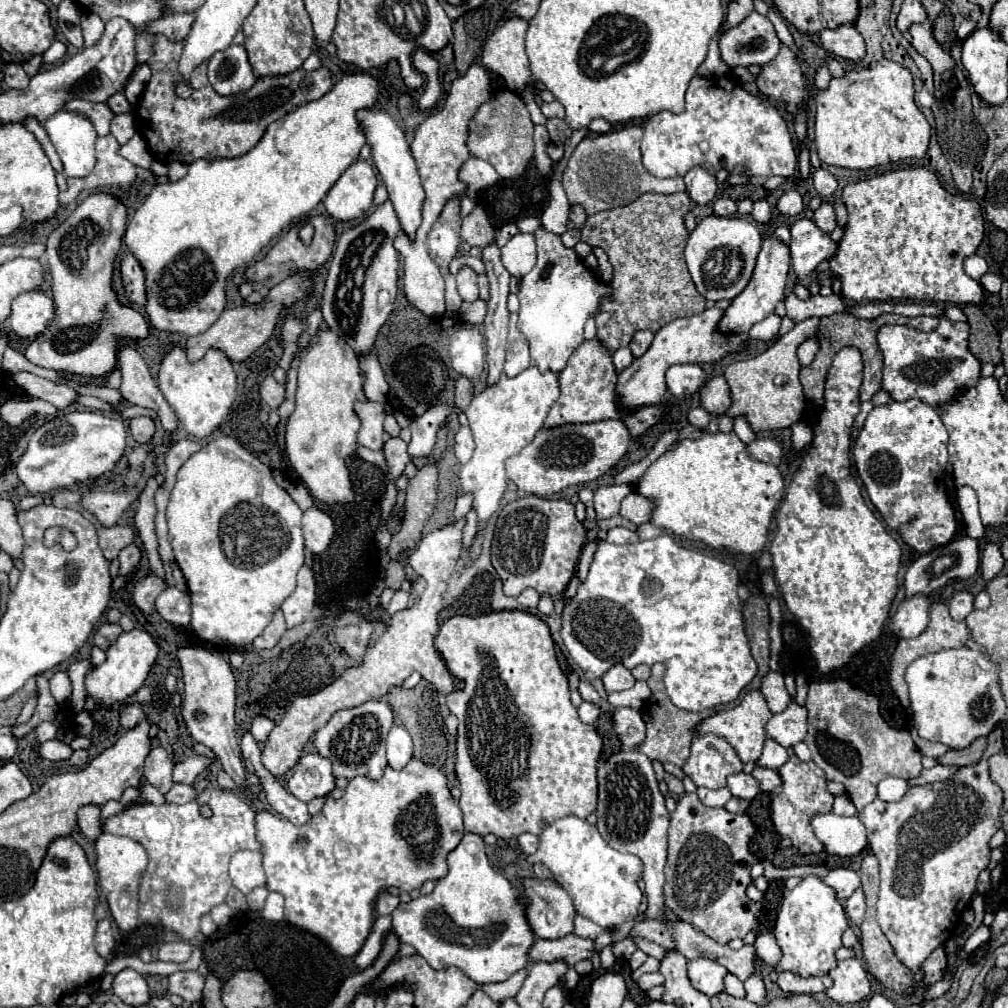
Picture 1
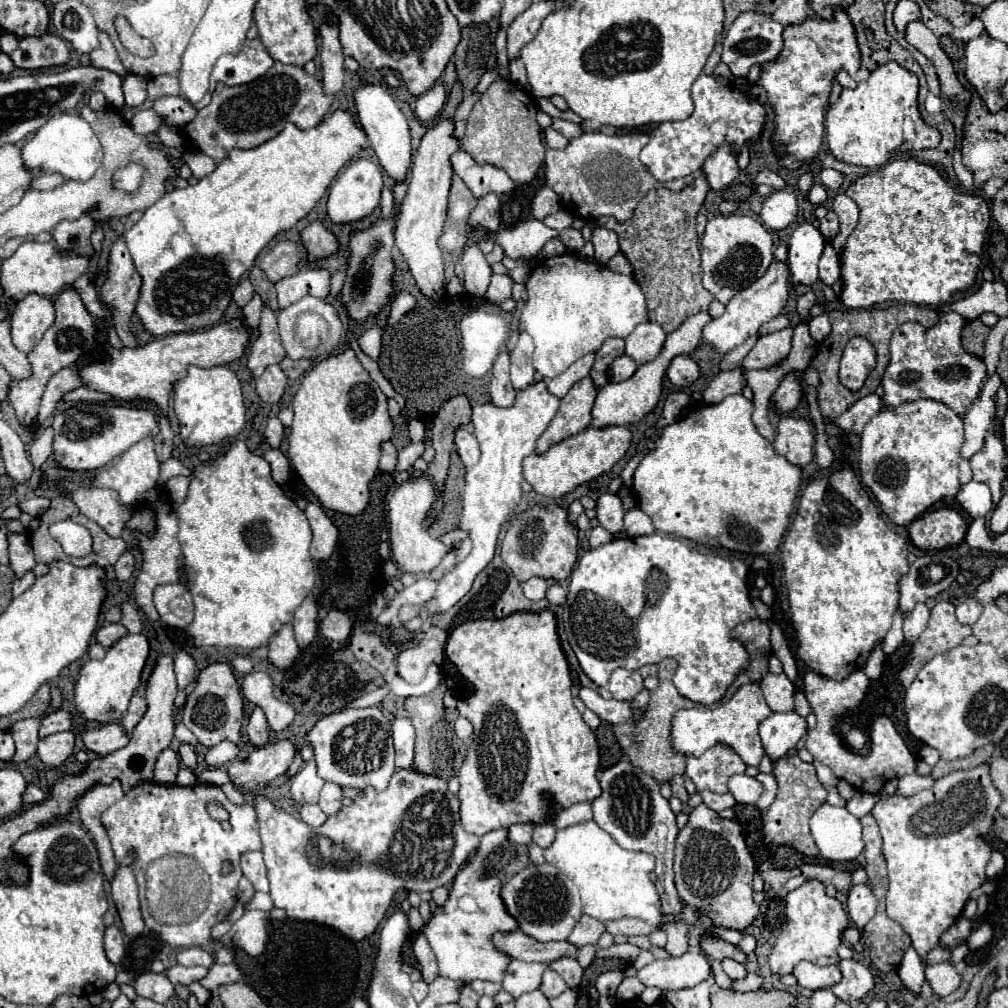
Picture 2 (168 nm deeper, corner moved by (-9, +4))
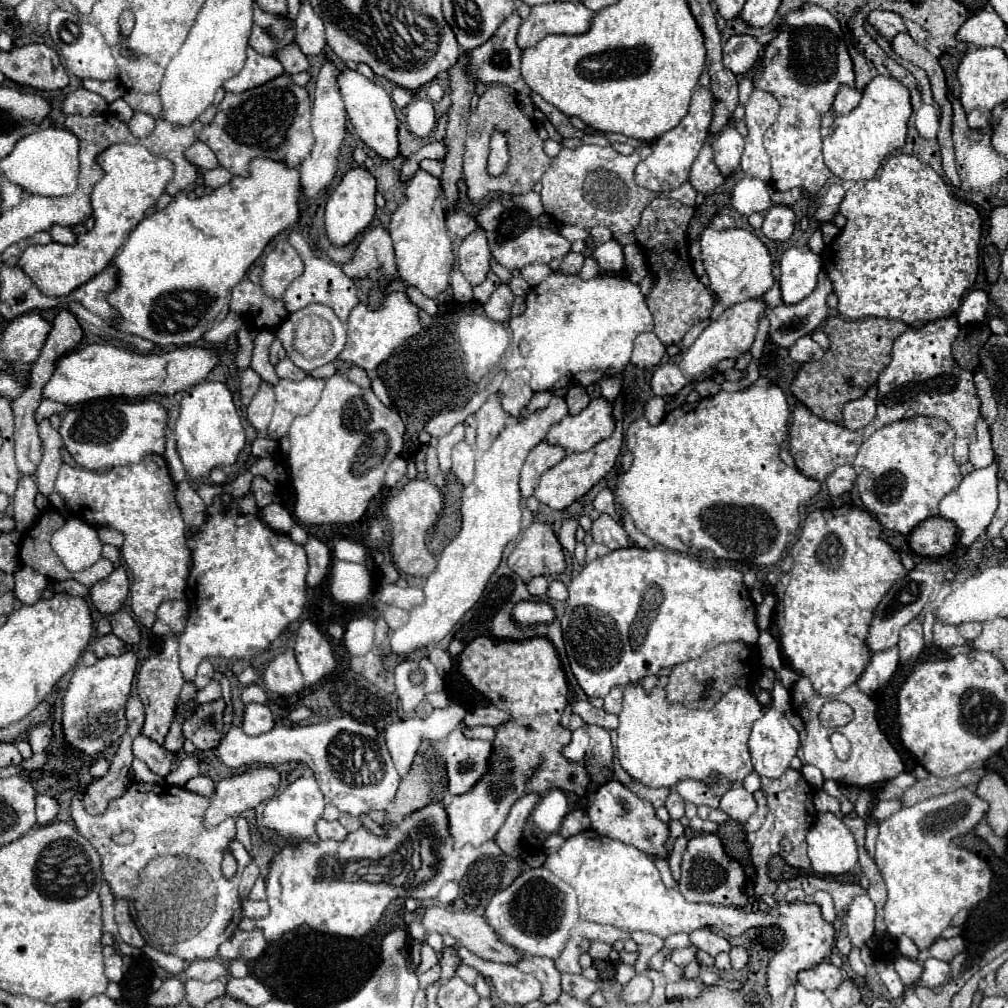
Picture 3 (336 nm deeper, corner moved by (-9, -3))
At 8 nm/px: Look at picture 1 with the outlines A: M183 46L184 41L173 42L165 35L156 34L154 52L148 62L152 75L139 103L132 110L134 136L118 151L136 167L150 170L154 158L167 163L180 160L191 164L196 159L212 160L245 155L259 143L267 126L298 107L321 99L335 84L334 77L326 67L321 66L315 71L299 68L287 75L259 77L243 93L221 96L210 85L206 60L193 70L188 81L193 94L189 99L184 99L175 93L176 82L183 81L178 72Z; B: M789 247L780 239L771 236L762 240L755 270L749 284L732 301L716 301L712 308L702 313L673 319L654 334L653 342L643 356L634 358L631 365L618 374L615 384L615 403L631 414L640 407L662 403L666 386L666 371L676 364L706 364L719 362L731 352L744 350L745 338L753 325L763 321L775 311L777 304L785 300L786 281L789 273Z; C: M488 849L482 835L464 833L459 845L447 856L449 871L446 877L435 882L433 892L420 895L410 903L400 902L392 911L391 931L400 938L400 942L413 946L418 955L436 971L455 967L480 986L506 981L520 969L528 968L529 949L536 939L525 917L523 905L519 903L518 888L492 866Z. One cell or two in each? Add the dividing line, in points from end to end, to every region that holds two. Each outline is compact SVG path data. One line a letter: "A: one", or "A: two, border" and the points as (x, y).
A: two, border (135, 131), (142, 136), (153, 158)
B: two, border (730, 301), (716, 323), (716, 328), (724, 334), (738, 334), (745, 337)
C: one

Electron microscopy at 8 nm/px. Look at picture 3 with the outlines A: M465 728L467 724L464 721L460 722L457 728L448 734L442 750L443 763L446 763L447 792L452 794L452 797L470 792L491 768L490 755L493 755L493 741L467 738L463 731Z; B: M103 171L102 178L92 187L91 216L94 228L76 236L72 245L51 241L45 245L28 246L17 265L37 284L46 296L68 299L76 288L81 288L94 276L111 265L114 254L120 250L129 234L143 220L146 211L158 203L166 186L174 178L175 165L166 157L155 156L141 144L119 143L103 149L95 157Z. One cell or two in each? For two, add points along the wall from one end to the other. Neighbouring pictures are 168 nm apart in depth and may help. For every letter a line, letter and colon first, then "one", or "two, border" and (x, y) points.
A: one
B: one

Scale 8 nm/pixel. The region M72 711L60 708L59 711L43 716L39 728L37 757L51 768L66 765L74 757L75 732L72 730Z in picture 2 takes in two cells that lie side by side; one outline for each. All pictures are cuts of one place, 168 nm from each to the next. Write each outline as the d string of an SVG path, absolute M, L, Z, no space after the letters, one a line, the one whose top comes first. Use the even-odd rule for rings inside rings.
M60 708L59 711L43 716L39 728L39 738L53 735L53 733L61 733L69 731L73 728L72 711L70 709Z
M71 729L39 738L37 757L51 768L66 765L67 760L74 757L75 732Z

